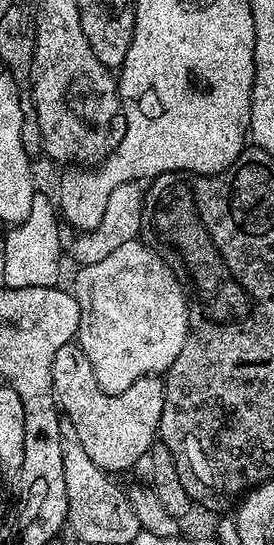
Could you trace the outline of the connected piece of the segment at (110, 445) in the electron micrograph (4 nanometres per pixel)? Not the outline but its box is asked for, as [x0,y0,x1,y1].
[51,344,165,476]

